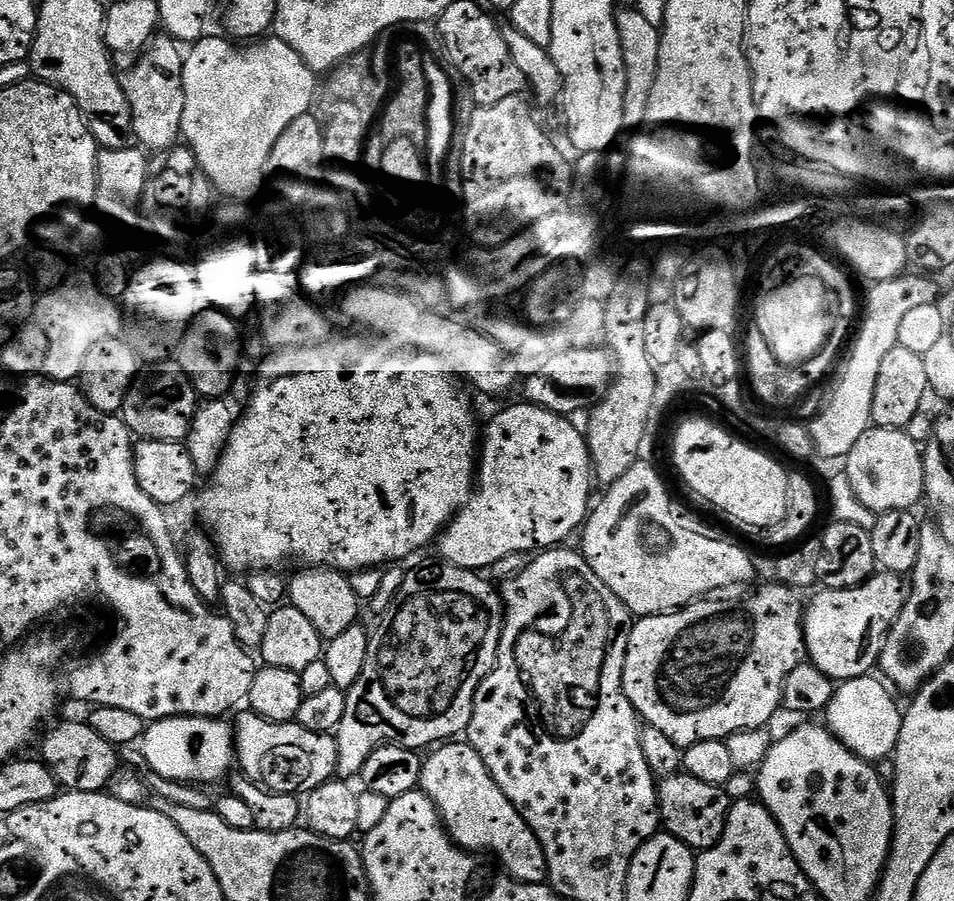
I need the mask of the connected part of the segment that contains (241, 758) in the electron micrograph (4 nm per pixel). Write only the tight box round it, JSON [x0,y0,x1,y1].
[235,710,338,794]

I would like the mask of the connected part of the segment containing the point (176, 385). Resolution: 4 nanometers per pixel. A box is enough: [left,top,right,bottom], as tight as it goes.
[122,370,198,442]

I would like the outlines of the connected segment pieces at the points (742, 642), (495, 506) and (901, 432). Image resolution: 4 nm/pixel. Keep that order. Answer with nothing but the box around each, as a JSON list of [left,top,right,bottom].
[[622,582,806,749],[439,402,594,570],[846,428,925,512]]

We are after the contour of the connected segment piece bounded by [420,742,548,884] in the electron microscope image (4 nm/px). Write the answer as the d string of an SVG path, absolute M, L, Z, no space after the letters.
M445 742L435 750L429 751L422 766L420 788L434 802L444 827L455 844L473 854L493 852L504 863L503 871L522 884L542 884L547 881L546 854L534 830L530 830L522 814L518 814L518 810L510 802L510 798L506 798L506 794L498 790L498 782L494 782L490 770L486 770L486 762L478 758L478 750L474 750L467 742Z

